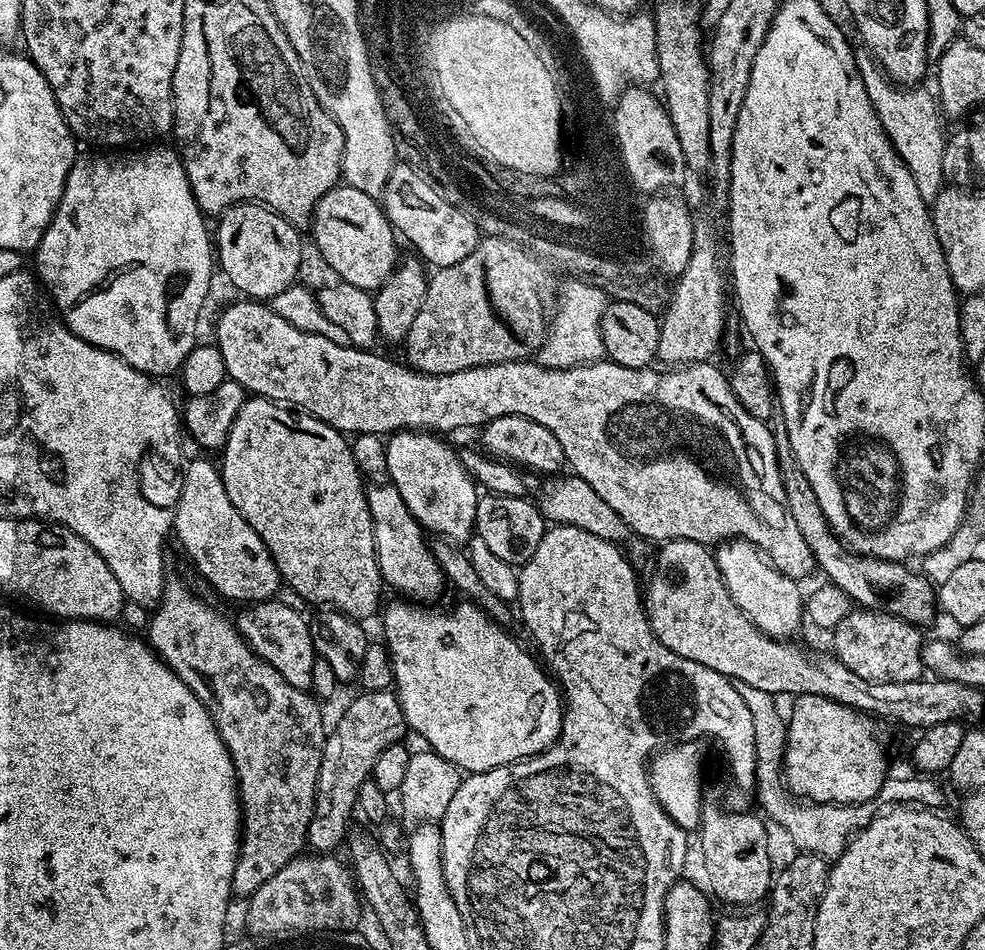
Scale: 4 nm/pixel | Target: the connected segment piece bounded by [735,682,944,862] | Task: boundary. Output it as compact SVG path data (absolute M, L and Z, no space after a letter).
M735 682L736 689L742 694L746 706L750 706L750 714L754 718L754 742L756 743L756 783L760 800L768 811L767 819L784 827L784 832L797 844L801 853L810 856L821 856L826 862L834 862L844 852L850 837L865 828L878 815L880 806L919 806L939 809L944 800L944 792L937 779L927 775L902 777L893 775L884 781L878 790L875 800L864 804L814 804L801 802L794 798L782 779L784 766L784 745L788 742L788 730L785 717L780 717L776 709L773 693L754 690L754 686L746 686L746 682Z

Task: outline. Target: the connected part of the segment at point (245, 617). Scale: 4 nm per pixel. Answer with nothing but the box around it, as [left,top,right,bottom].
[234,602,314,689]

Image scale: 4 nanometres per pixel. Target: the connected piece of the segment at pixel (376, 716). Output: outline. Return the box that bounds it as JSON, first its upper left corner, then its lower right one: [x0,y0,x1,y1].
[307,691,409,854]

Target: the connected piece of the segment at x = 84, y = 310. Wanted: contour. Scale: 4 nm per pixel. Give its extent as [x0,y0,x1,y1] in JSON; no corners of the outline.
[34,146,214,378]

